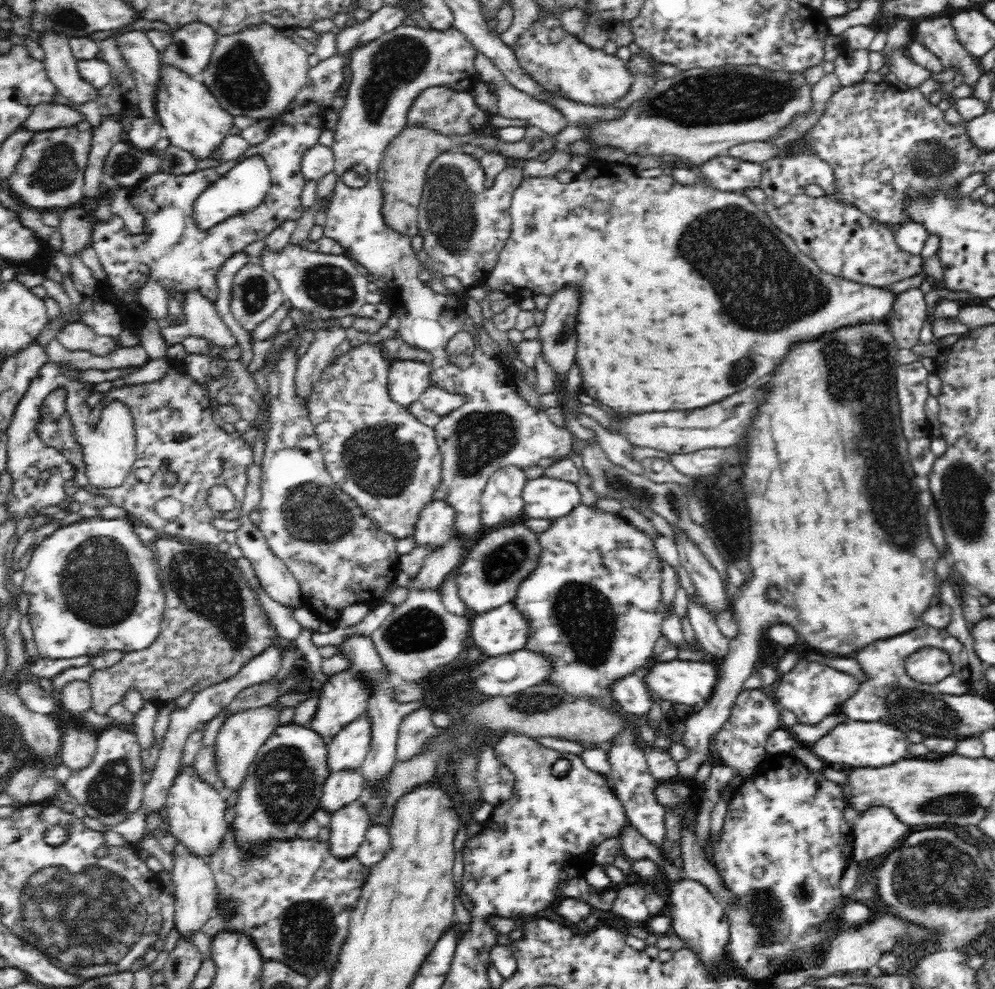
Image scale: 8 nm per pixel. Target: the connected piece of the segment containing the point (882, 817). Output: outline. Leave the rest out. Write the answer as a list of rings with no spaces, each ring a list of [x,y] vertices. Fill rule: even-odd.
[[[872,808],[856,819],[853,827],[852,860],[866,868],[870,860],[880,860],[894,852],[907,838],[907,824],[894,818],[888,808]]]

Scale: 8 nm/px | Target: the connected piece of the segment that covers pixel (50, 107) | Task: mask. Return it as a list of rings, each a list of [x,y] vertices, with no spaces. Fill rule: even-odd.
[[[41,103],[33,108],[30,118],[22,125],[36,133],[48,129],[69,127],[72,125],[82,124],[86,122],[86,118],[70,108],[70,106],[63,106],[57,103]]]

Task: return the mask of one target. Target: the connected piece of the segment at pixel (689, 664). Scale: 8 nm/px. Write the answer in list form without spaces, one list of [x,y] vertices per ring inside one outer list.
[[[676,658],[668,662],[659,662],[652,667],[643,680],[648,683],[648,689],[654,691],[654,700],[666,700],[678,704],[686,704],[686,706],[698,706],[702,707],[712,699],[714,692],[716,692],[716,686],[718,686],[719,669],[718,667],[709,664],[708,662],[690,661]]]

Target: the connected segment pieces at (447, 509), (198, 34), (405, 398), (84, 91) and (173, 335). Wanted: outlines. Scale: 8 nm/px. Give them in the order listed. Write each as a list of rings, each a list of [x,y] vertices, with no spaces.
[[[443,500],[430,501],[420,511],[413,538],[418,547],[429,545],[438,548],[455,534],[454,507]]]
[[[198,21],[184,24],[172,33],[172,40],[160,52],[160,66],[176,68],[197,80],[208,68],[218,39],[208,24]]]
[[[398,360],[391,363],[388,388],[392,400],[408,407],[410,402],[418,400],[421,394],[431,385],[431,368],[428,363],[416,360]]]
[[[48,31],[37,37],[45,52],[43,63],[48,79],[54,84],[58,94],[74,104],[86,104],[96,100],[98,90],[85,82],[76,66],[77,58],[69,45],[69,38]]]
[[[186,290],[184,293],[184,314],[186,322],[178,328],[163,328],[160,336],[167,345],[180,344],[188,336],[206,339],[212,346],[225,346],[230,349],[235,337],[220,319],[214,302],[206,298],[201,290]]]

